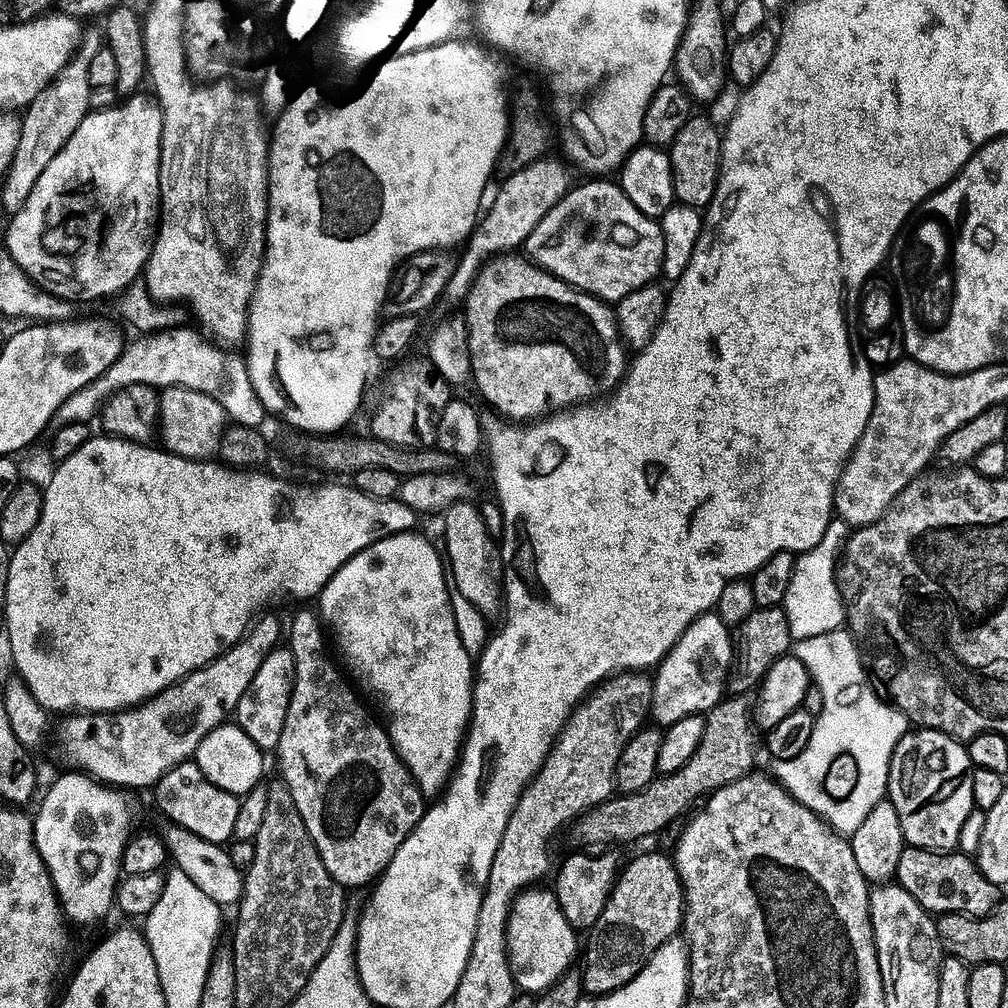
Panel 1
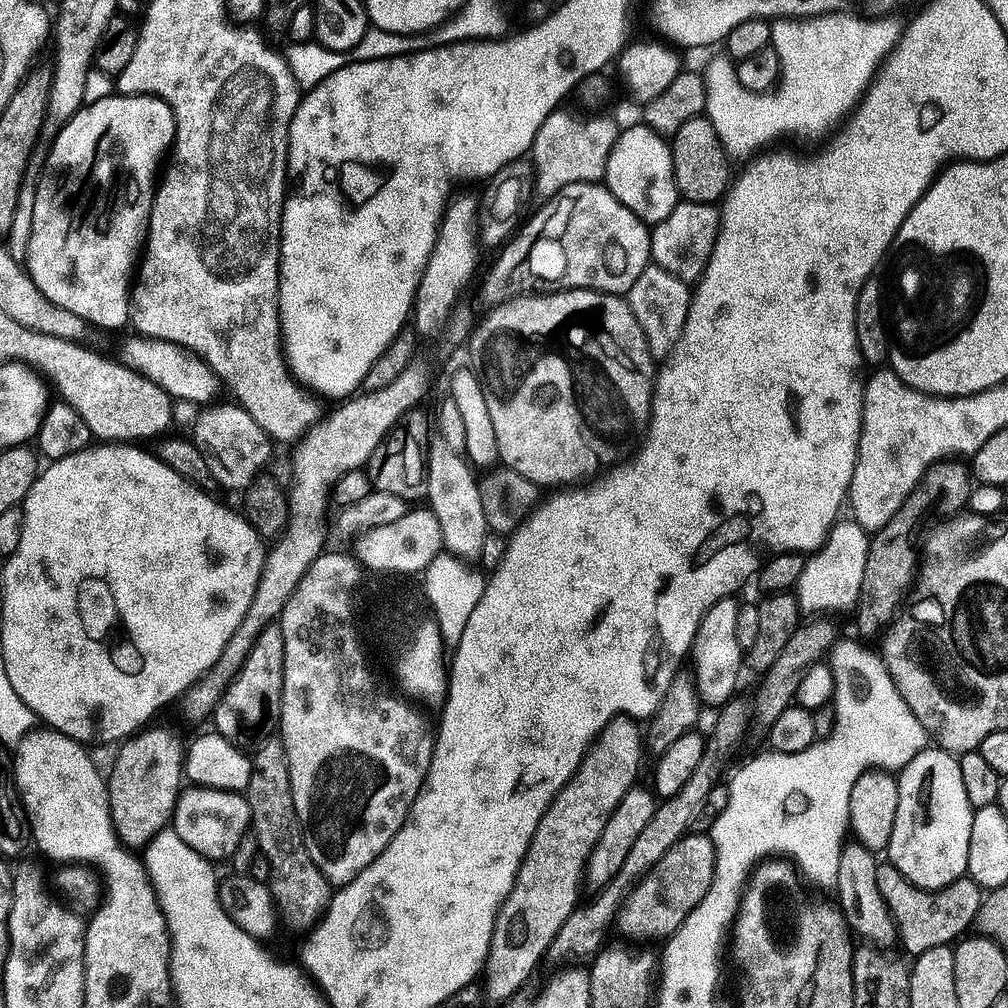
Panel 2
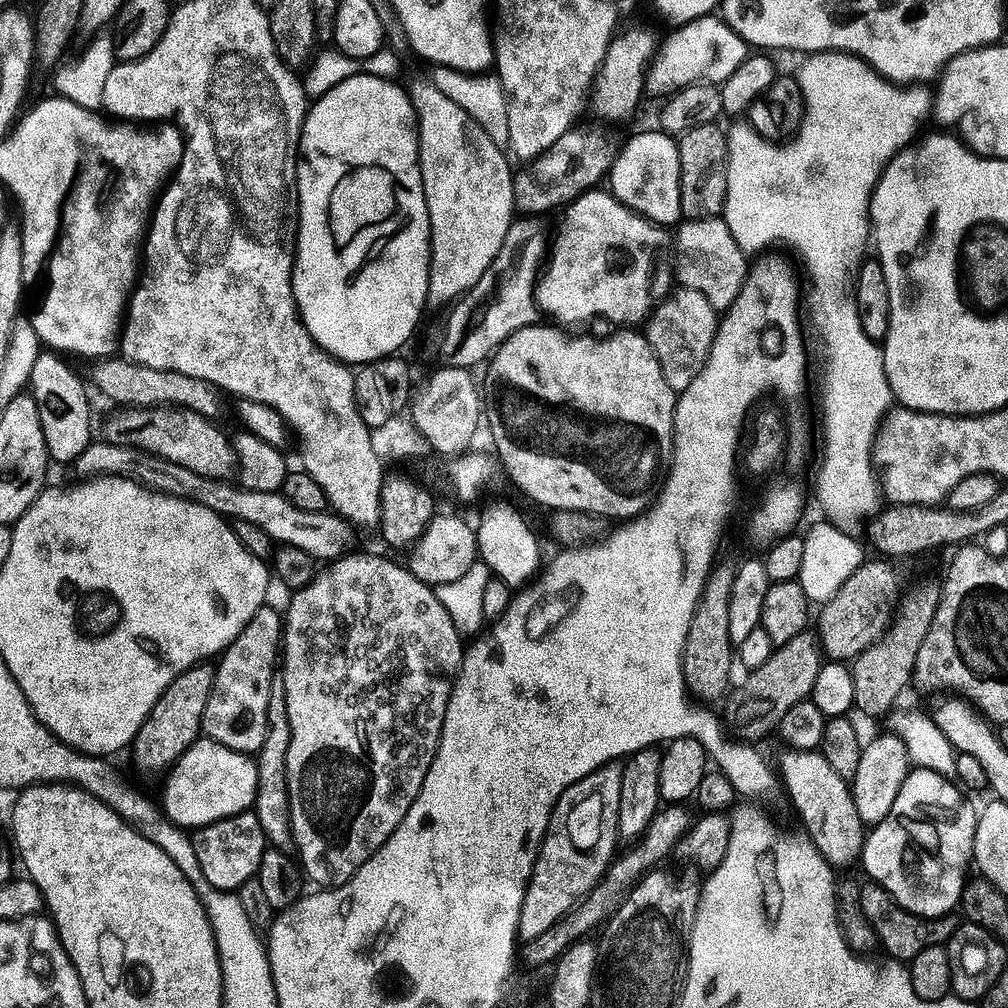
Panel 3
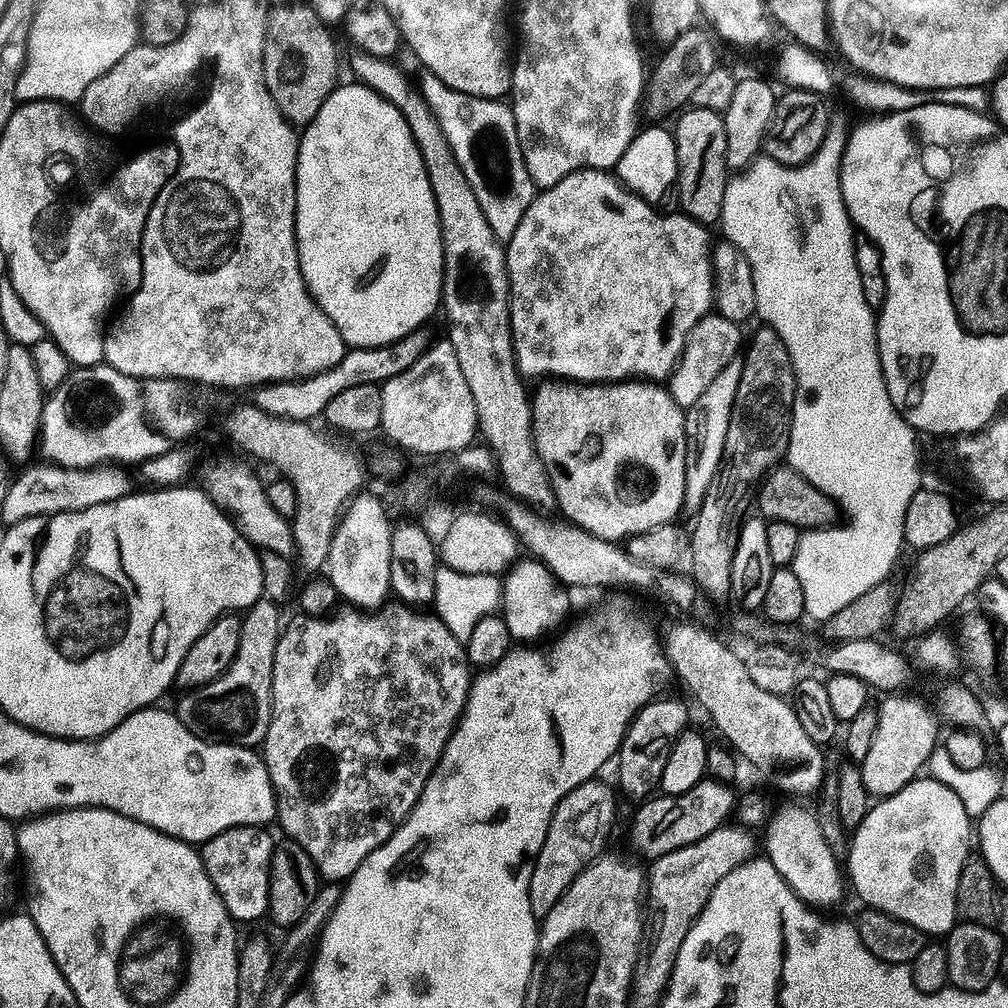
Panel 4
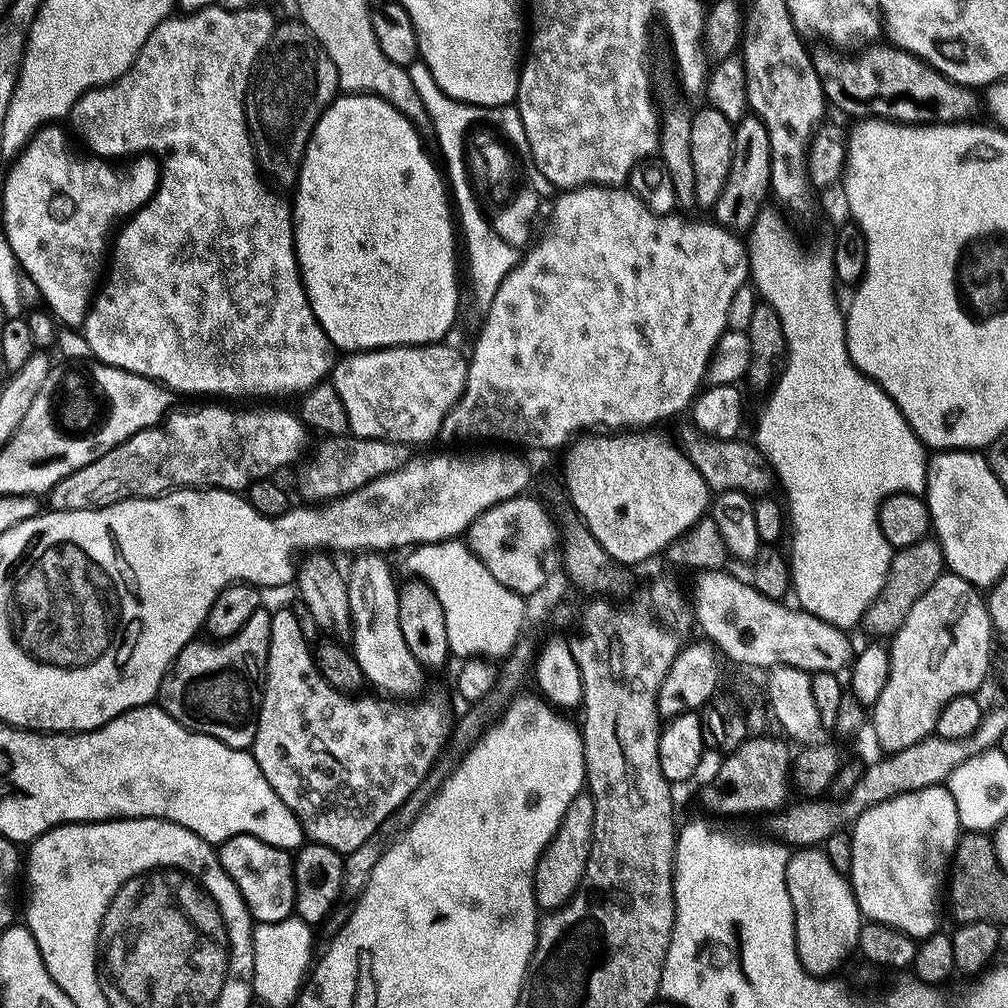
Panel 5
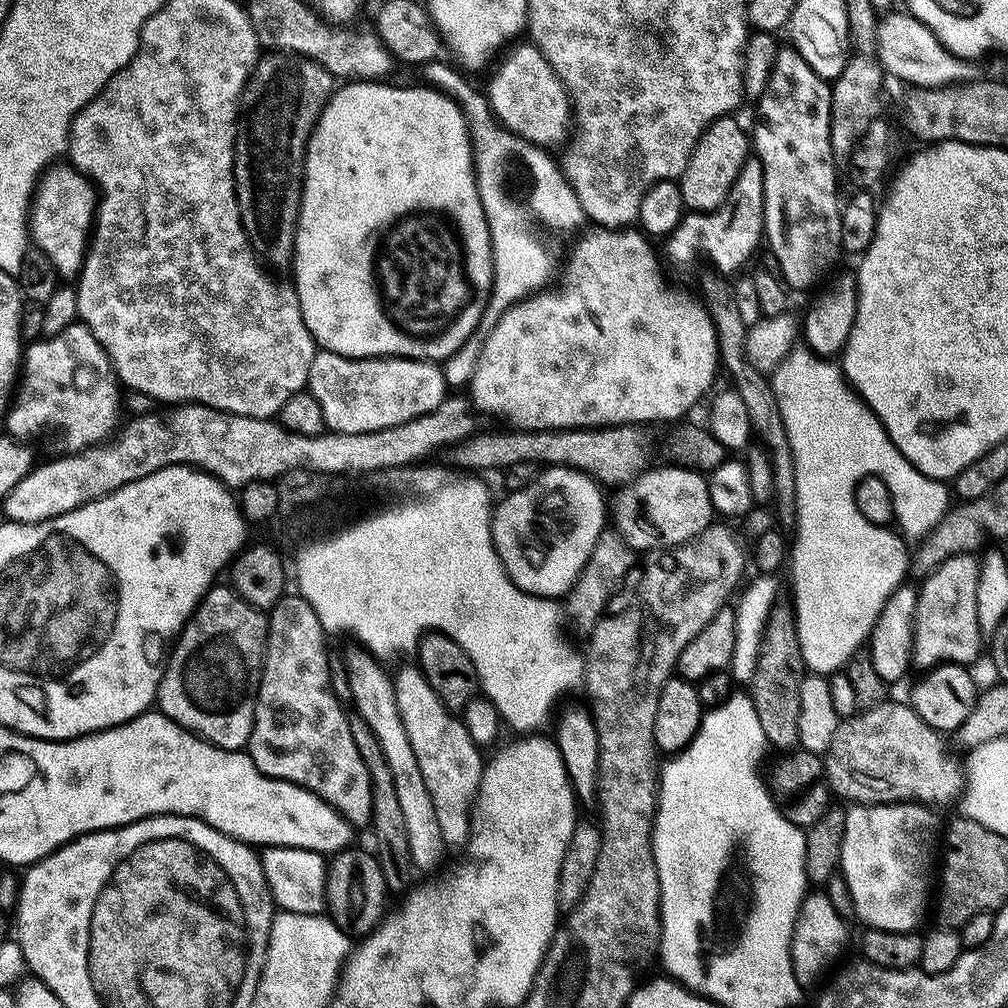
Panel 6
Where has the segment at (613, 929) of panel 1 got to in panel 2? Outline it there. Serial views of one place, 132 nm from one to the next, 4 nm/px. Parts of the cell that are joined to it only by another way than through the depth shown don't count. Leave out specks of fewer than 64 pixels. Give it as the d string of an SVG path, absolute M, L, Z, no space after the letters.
M689 834L678 842L678 846L674 846L666 854L666 858L662 858L662 862L658 862L658 866L649 872L628 896L628 900L621 908L618 915L618 932L624 936L629 936L632 940L661 940L667 941L676 931L686 922L686 918L690 918L690 914L695 908L701 904L706 898L706 894L712 889L716 883L716 846L712 841L711 835L695 836Z

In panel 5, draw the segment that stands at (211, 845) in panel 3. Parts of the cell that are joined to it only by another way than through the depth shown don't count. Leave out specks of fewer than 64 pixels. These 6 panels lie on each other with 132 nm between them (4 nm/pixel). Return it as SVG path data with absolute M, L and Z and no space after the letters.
M235 836L219 845L220 861L242 894L256 924L293 919L296 910L296 866L291 852L270 846L253 836Z

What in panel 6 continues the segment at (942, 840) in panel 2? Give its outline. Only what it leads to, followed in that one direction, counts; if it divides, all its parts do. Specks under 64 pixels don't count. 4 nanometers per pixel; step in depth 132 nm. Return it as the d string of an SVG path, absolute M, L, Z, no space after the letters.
M907 803L894 804L874 804L871 806L852 806L847 809L846 830L844 831L844 845L842 846L842 858L840 867L843 871L846 882L850 886L850 894L854 894L854 906L856 907L857 917L868 923L869 929L877 928L887 932L916 932L919 924L924 920L924 907L928 904L928 891L934 888L934 864L932 868L932 851L938 848L938 833L941 831L940 820L935 816L929 805Z

